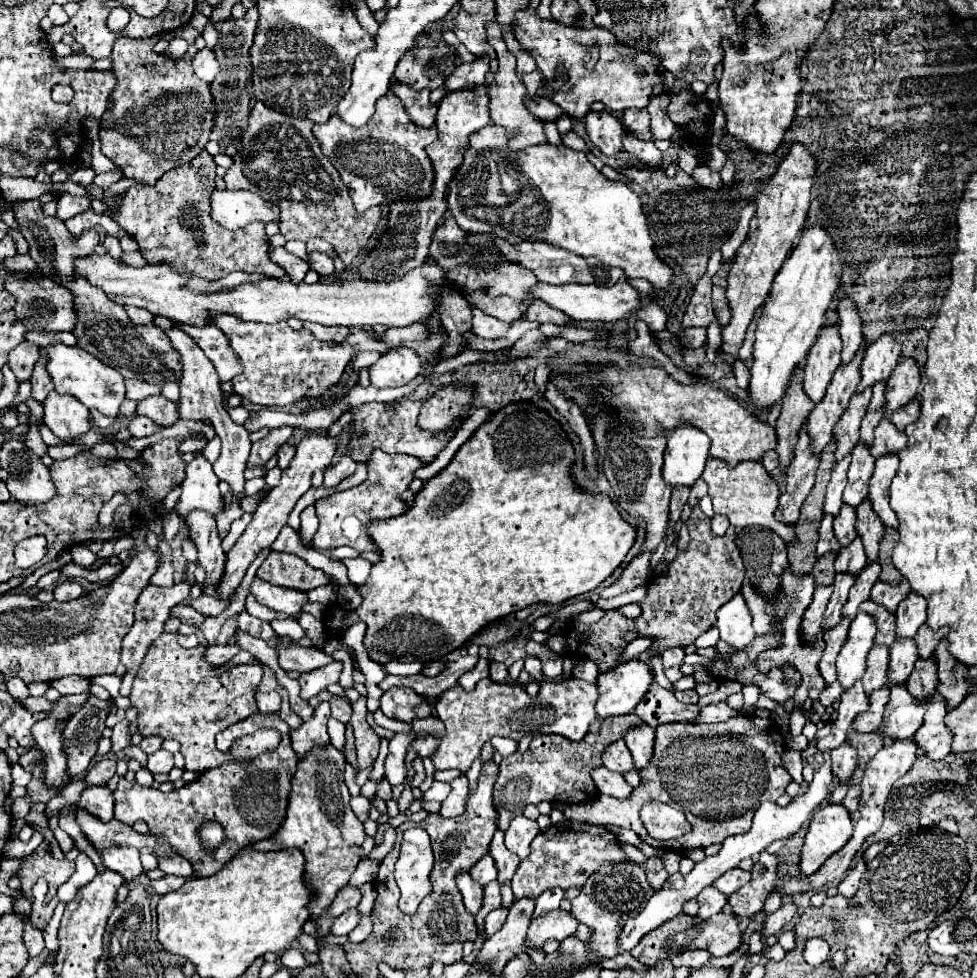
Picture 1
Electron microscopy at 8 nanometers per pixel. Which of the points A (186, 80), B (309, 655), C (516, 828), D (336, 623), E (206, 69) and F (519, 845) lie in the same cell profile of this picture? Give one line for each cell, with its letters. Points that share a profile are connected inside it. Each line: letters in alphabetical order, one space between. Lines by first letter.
A
B
C F
D
E

